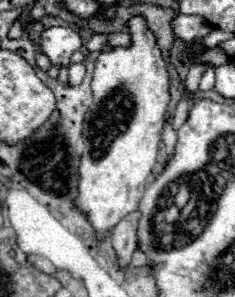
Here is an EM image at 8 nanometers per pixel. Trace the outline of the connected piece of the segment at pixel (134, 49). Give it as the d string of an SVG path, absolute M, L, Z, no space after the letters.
M131 16L127 26L131 46L115 46L101 52L95 62L91 80L93 104L83 126L81 178L75 204L87 214L99 238L139 206L147 176L157 162L159 142L163 140L161 132L167 124L167 106L171 100L167 64L145 16Z

